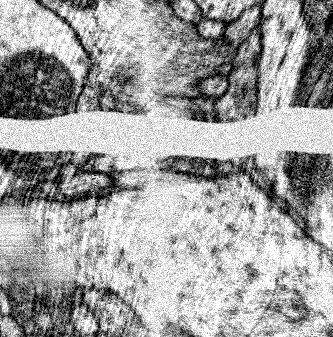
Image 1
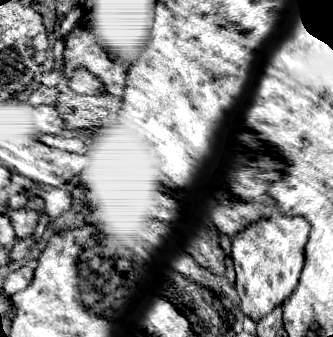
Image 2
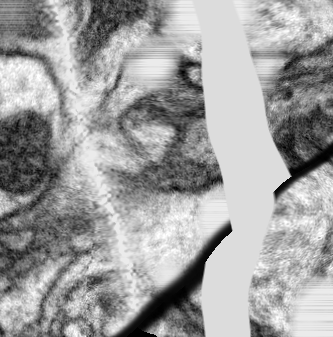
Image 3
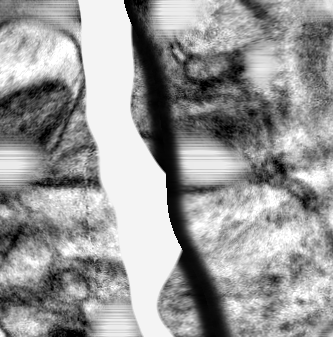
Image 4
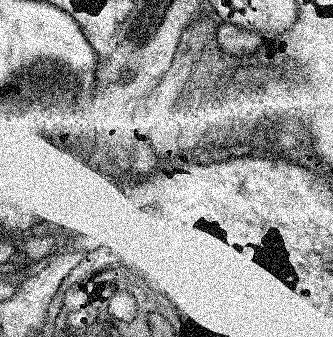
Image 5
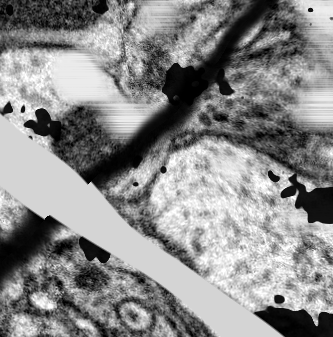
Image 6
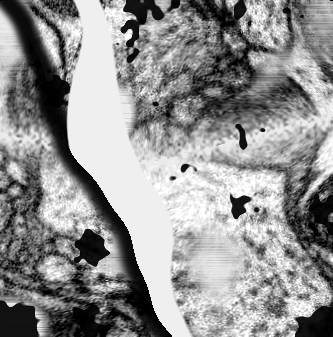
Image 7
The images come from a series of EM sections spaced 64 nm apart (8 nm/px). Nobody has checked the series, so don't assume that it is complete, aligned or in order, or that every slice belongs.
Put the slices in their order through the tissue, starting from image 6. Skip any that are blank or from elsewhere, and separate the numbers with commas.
6, 3, 5, 2, 4, 1, 7

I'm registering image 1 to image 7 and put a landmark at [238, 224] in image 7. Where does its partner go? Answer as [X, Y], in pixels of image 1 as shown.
[226, 234]

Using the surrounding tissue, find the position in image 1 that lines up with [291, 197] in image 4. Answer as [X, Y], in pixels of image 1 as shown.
[284, 215]

